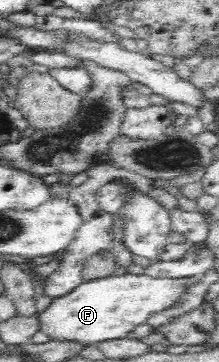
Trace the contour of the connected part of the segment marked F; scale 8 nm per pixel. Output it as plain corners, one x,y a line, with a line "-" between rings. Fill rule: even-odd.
147,274
110,275
101,279
86,279
85,282
65,297
53,300
41,316
41,329
51,340
101,343
126,338
137,325
146,323
155,313
165,311
167,307
179,305
183,295
201,281
201,276
149,276

